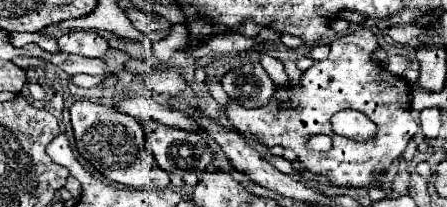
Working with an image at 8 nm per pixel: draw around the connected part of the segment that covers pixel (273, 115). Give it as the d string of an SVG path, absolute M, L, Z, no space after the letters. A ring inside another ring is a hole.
M366 28L346 34L330 44L330 56L326 60L314 62L314 66L302 74L300 90L278 88L268 106L258 110L244 110L232 102L228 108L228 120L242 134L252 134L268 148L280 144L284 148L296 150L306 170L320 174L334 186L370 188L374 180L380 182L384 178L390 164L402 156L408 140L418 130L418 124L410 114L410 84L404 78L390 74L372 58L378 48L378 38ZM344 108L360 110L372 122L376 122L378 132L372 142L354 142L332 132L330 118ZM312 134L328 134L334 142L332 150L326 154L308 152L306 138Z

